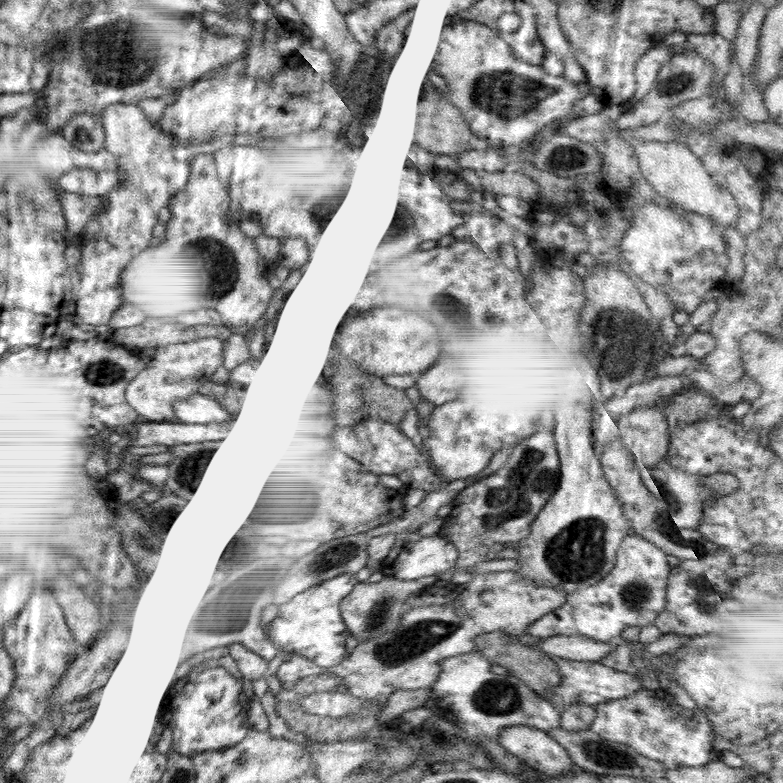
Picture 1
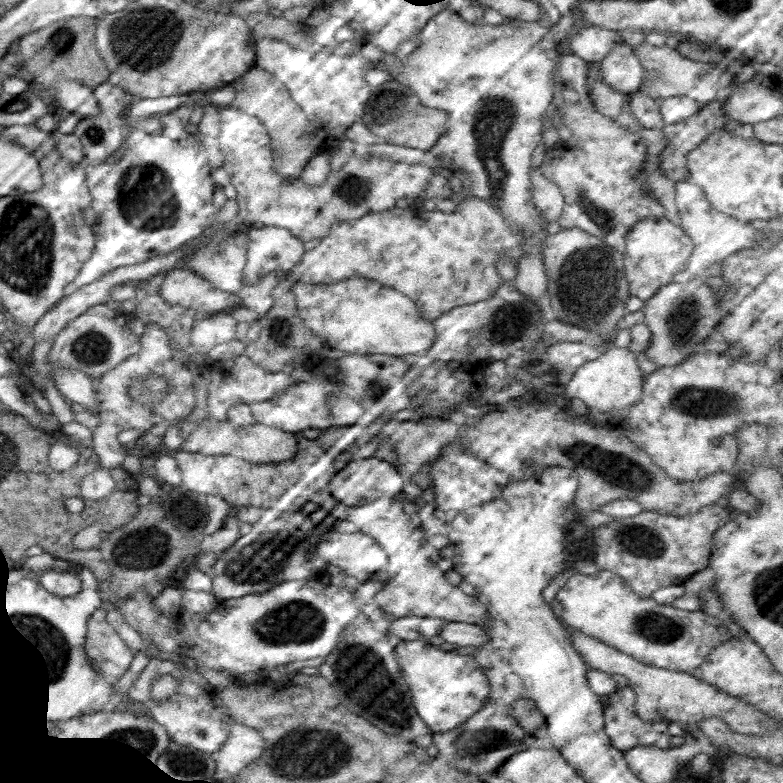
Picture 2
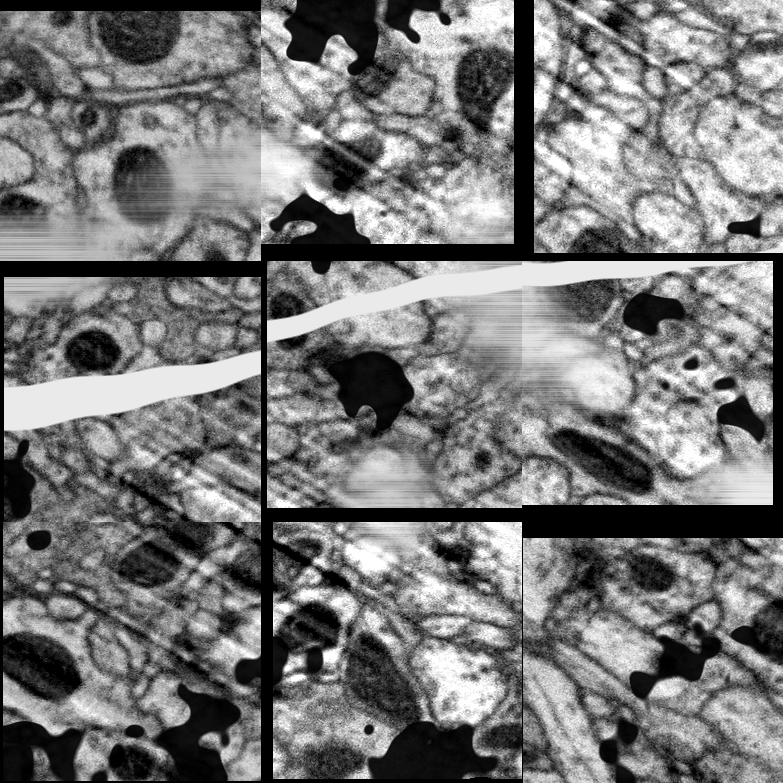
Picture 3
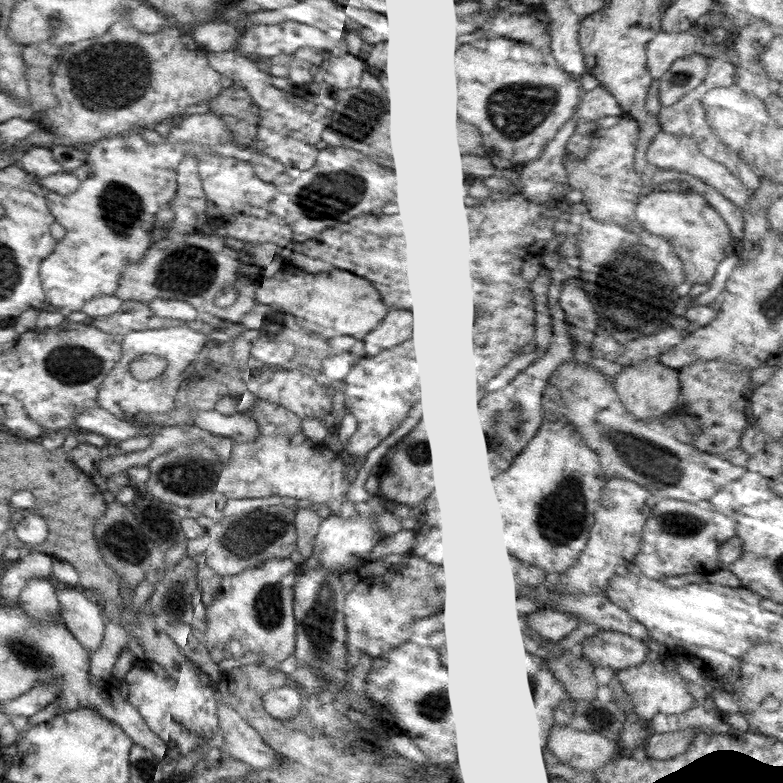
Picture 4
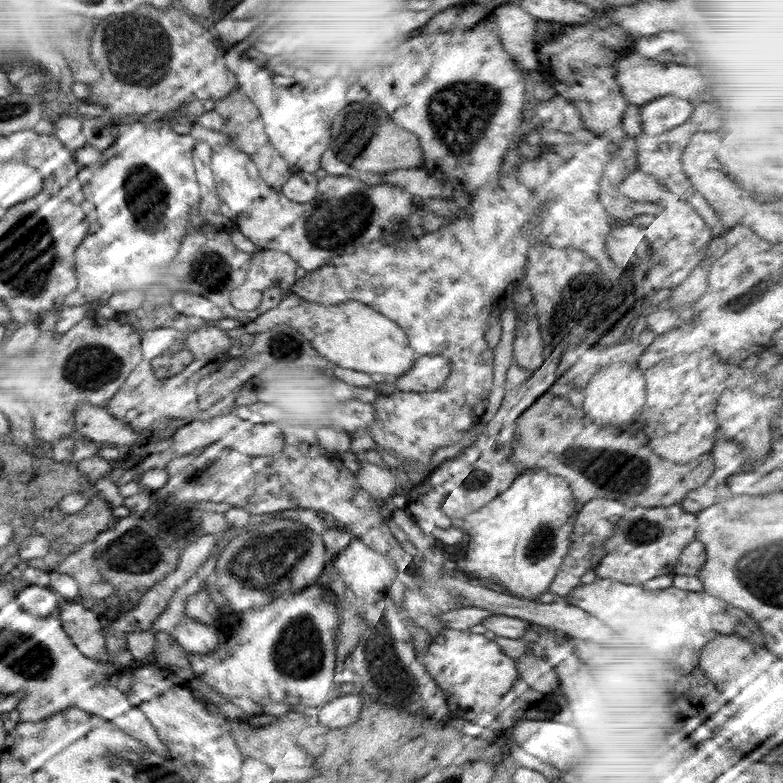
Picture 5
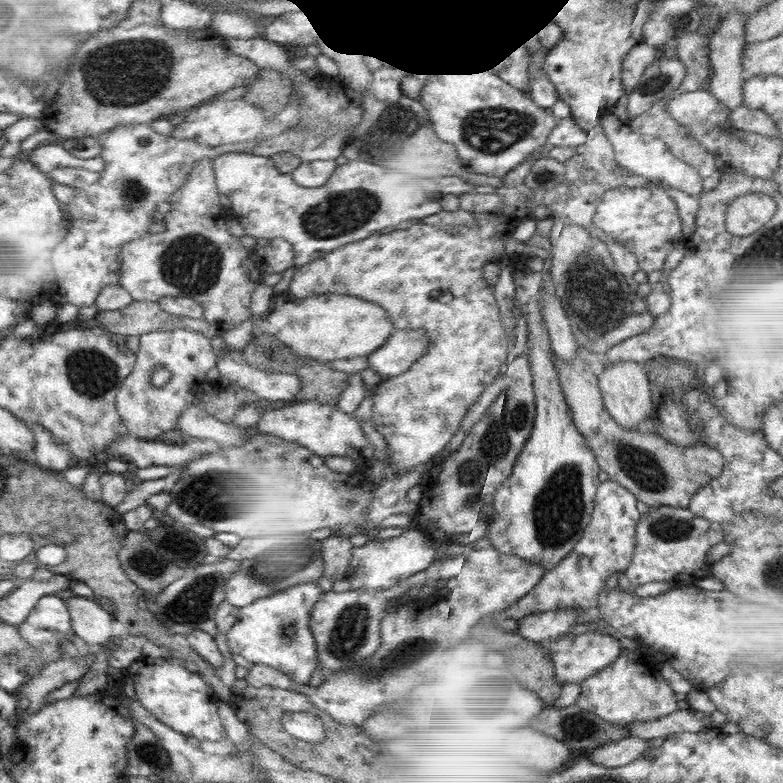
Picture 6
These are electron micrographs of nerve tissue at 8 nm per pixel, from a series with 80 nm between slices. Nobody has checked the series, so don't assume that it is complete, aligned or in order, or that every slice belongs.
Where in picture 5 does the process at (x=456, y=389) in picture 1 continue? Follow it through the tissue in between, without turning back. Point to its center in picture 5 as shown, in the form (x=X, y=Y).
(x=429, y=373)

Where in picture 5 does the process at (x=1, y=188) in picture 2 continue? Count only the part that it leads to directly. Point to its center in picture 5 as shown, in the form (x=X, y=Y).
(x=6, y=184)

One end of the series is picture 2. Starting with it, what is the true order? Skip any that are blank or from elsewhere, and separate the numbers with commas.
2, 3, 5, 4, 6, 1

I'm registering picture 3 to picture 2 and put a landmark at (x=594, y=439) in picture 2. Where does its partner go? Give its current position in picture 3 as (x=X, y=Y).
(x=585, y=430)

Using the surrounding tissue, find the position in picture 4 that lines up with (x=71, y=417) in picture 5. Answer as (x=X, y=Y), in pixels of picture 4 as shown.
(x=55, y=405)

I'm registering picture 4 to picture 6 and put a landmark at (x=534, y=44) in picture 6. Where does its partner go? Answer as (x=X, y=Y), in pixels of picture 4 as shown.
(x=561, y=12)

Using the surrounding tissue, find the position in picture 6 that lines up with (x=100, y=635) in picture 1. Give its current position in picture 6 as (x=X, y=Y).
(x=108, y=631)

